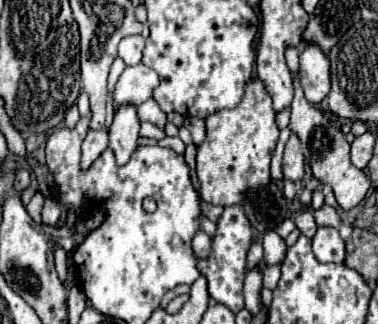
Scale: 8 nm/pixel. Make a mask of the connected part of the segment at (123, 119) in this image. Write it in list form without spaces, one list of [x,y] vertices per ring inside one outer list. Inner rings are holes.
[[[122,103],[114,111],[114,121],[112,121],[112,133],[110,133],[110,149],[116,155],[116,163],[124,165],[132,151],[136,149],[140,133],[140,119],[138,119],[138,109],[132,103]]]

